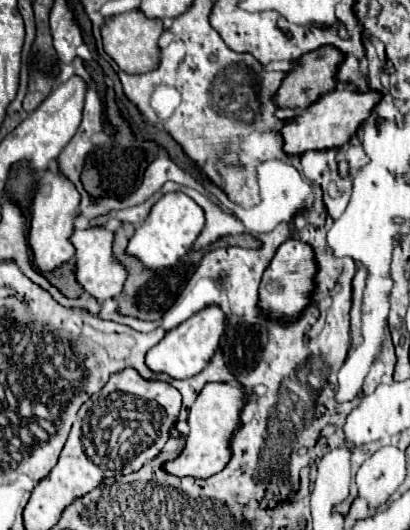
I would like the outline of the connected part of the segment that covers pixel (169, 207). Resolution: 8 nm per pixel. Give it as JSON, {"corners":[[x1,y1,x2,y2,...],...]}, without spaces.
{"corners":[[183,192,163,194,151,208,145,224,139,226,131,236,127,244,127,254,137,258,147,270,169,268,189,252,195,238,201,234,203,224,205,224,203,210,187,194]]}

